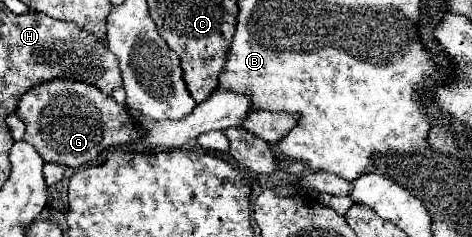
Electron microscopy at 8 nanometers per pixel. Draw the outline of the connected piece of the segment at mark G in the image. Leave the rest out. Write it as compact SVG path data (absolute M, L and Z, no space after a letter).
M51 80L31 88L21 96L17 116L25 124L23 140L35 146L45 162L63 164L75 170L95 164L107 148L137 142L137 130L133 128L133 120L129 120L125 108L101 90L81 82Z

